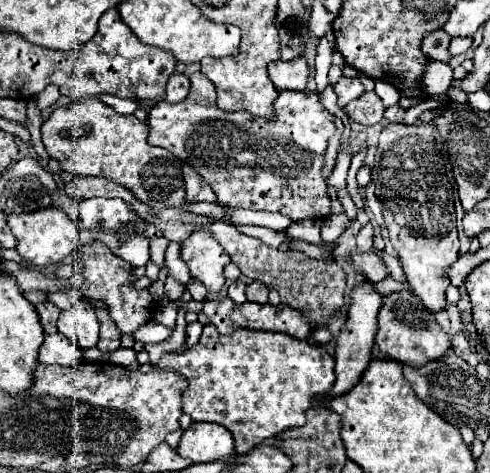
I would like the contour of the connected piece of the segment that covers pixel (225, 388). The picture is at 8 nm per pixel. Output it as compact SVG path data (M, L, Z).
M212 323L204 327L198 345L184 353L164 355L158 367L172 369L188 379L188 387L186 391L182 391L182 411L188 413L194 421L212 421L224 425L234 437L234 447L238 455L248 453L252 447L278 435L280 431L304 425L306 409L312 407L312 403L320 395L328 393L336 379L334 359L314 343L298 341L290 335L270 331L238 329L230 335L220 335Z

